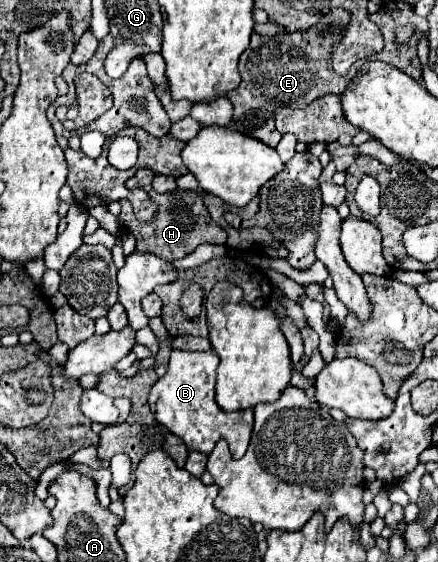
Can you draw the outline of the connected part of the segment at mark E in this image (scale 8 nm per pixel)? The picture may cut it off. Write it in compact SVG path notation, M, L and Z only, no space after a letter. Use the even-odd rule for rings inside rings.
M314 30L284 36L254 34L250 46L240 56L242 82L226 94L234 106L232 120L236 122L246 110L252 108L262 108L266 112L274 112L282 106L306 108L312 100L324 94L342 94L352 76L336 76L336 72L332 72L332 46L332 36L324 36Z

